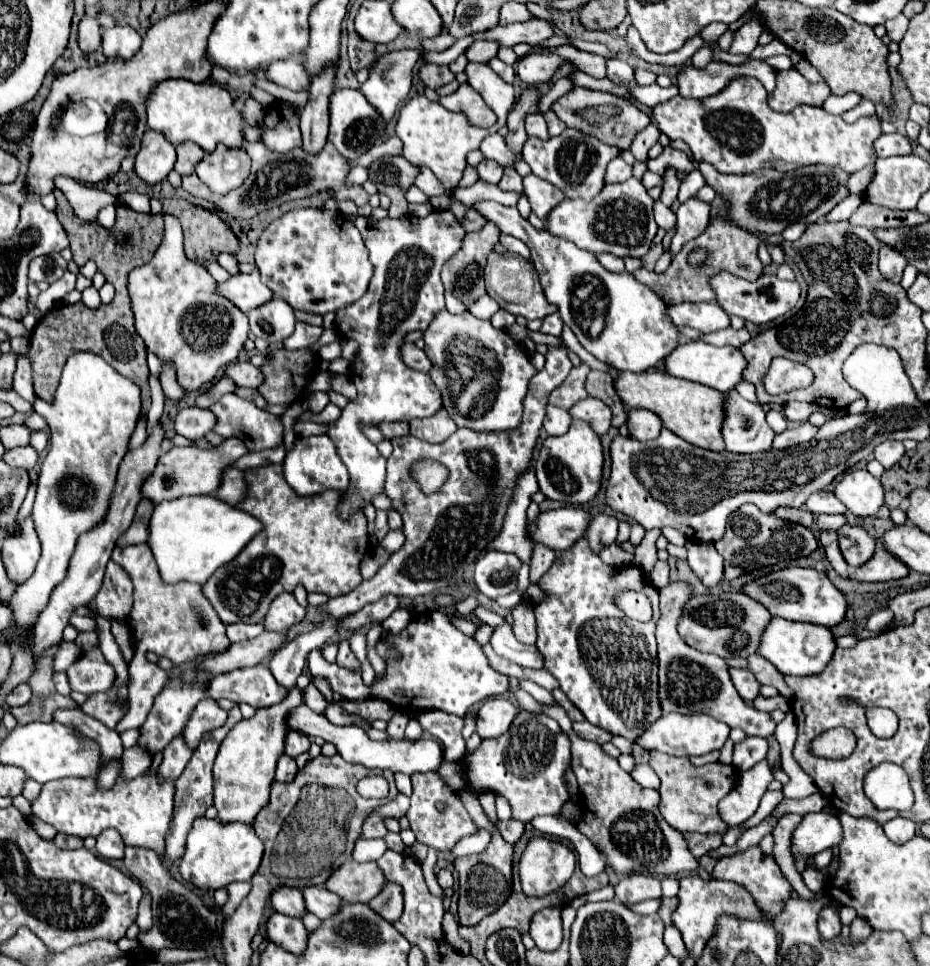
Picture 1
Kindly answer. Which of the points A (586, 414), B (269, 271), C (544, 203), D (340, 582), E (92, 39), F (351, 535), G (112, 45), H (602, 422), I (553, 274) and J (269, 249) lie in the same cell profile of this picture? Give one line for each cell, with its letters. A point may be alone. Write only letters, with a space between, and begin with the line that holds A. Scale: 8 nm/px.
A H
B J
C
D F
E
G
I

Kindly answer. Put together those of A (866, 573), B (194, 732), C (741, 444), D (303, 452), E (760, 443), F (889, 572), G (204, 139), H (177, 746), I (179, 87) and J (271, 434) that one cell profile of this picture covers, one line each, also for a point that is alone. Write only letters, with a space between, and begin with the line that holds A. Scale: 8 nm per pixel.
A F
B
C E
D
G I
H
J

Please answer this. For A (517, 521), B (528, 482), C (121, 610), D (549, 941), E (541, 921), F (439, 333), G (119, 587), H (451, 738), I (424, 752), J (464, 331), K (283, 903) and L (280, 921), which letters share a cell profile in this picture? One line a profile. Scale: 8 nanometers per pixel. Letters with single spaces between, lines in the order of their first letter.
A B
C G
D E
F J
H
I
K
L

